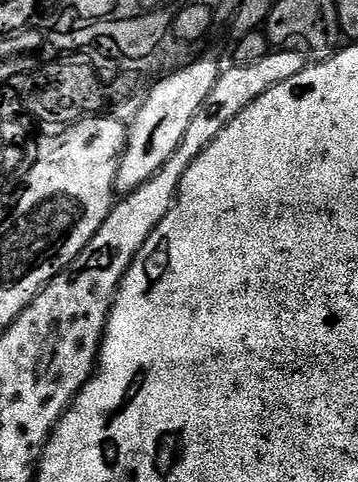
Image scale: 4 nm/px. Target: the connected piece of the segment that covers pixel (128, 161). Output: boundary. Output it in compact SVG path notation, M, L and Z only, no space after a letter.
M200 57L190 65L184 65L177 73L164 77L148 93L148 98L140 105L132 125L127 126L128 143L120 157L120 166L116 168L116 192L127 195L142 187L155 173L162 168L168 159L178 151L178 143L186 135L198 107L206 103L206 95L214 91L222 72L212 57Z

